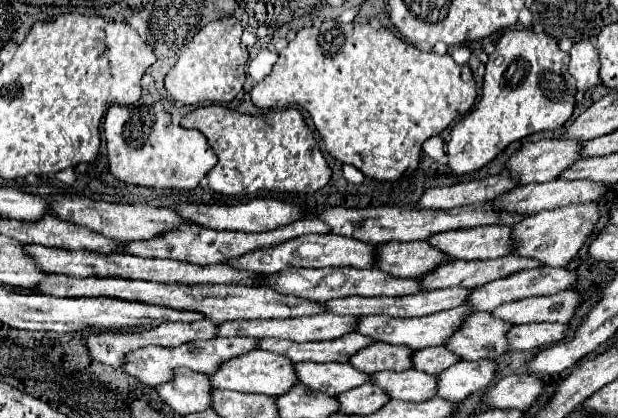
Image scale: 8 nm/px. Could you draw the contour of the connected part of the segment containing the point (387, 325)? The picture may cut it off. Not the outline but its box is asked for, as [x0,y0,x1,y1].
[358,305,474,351]

